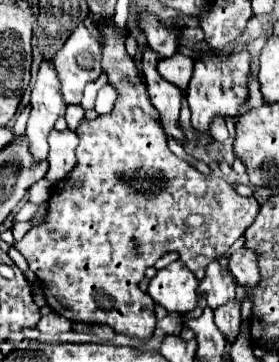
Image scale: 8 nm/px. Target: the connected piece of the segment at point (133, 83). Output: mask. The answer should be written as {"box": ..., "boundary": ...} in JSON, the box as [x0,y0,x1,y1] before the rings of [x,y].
{"box":[16,19,260,337],"boundary":[[[96,19],[96,27],[102,37],[102,71],[118,93],[114,109],[92,121],[80,121],[76,167],[52,187],[46,221],[32,227],[16,247],[26,257],[28,267],[36,273],[48,307],[56,315],[62,315],[72,323],[102,323],[110,325],[114,331],[148,337],[156,325],[156,315],[154,301],[138,287],[146,269],[164,253],[178,251],[180,261],[202,279],[206,265],[224,255],[252,225],[260,205],[254,197],[238,195],[226,179],[210,179],[209,175],[199,172],[169,150],[159,113],[156,114],[148,97],[148,85],[144,85],[144,77],[126,51],[128,29],[120,29],[112,19],[108,25],[104,25],[104,19]]]}

